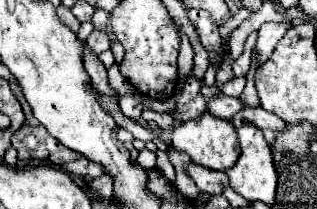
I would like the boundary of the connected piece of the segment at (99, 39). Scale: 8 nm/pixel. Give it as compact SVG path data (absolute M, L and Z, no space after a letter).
M92 31L92 35L86 39L90 51L94 55L100 55L102 51L110 49L110 39L108 39L108 31Z

